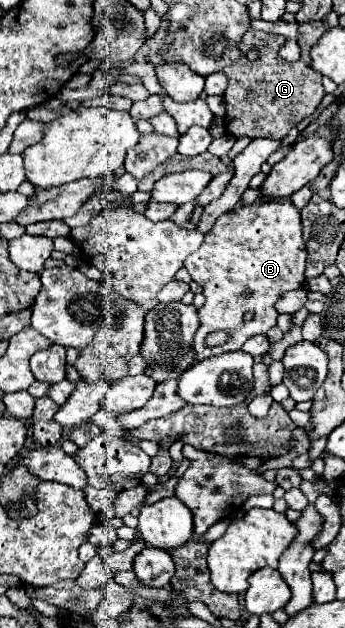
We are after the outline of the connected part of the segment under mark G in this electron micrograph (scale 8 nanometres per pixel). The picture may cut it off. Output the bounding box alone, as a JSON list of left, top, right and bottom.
[223,21,325,139]

